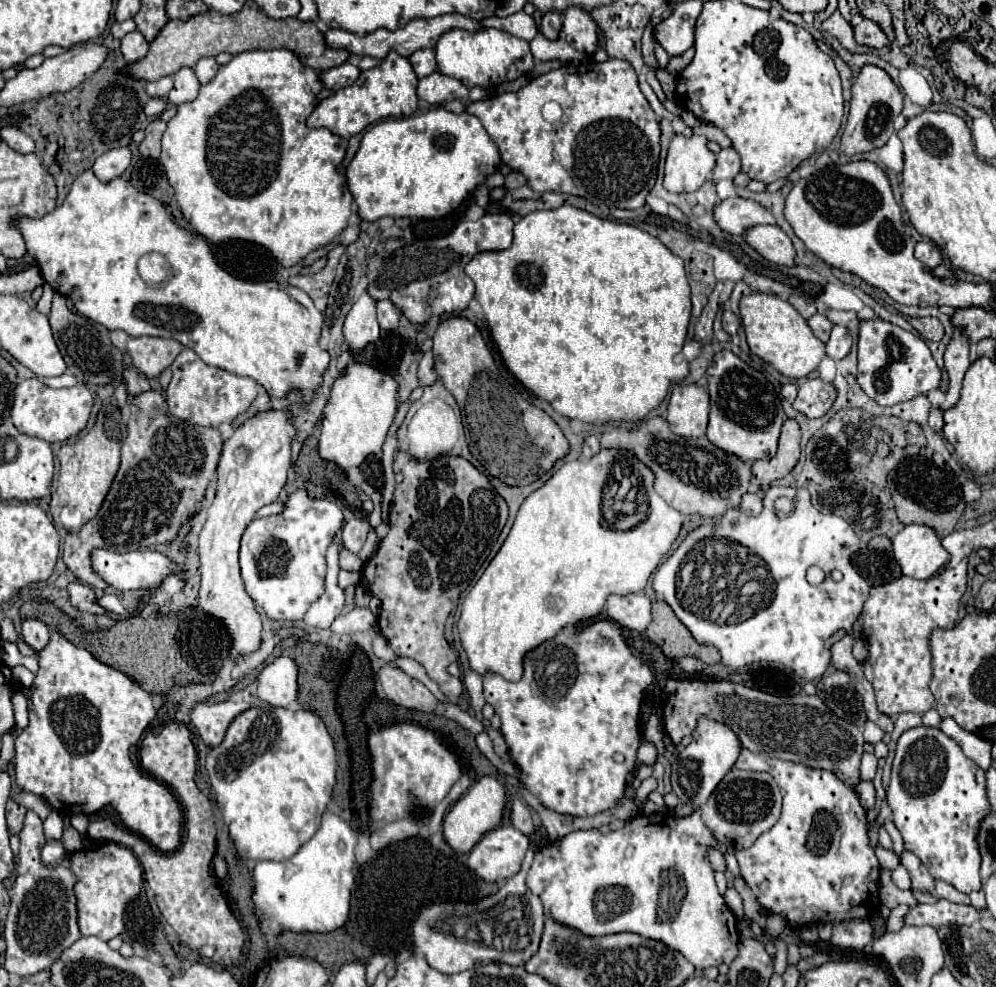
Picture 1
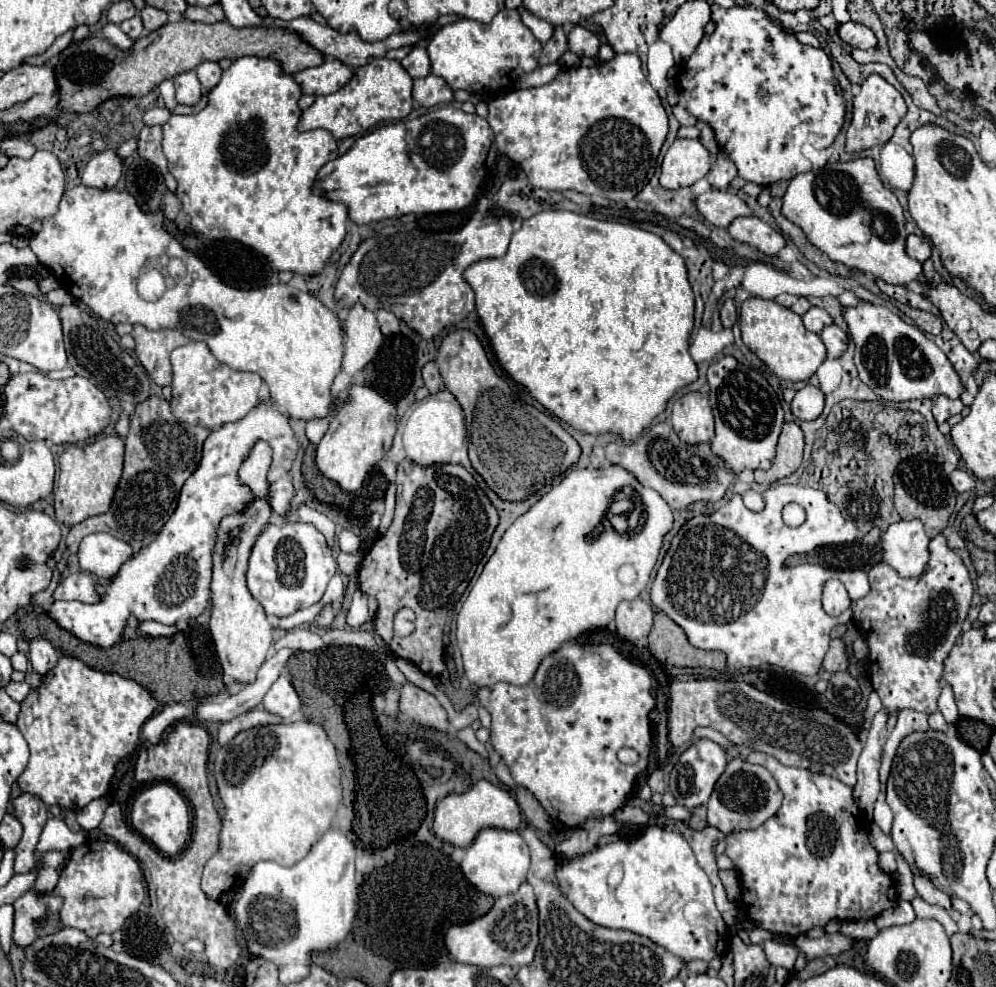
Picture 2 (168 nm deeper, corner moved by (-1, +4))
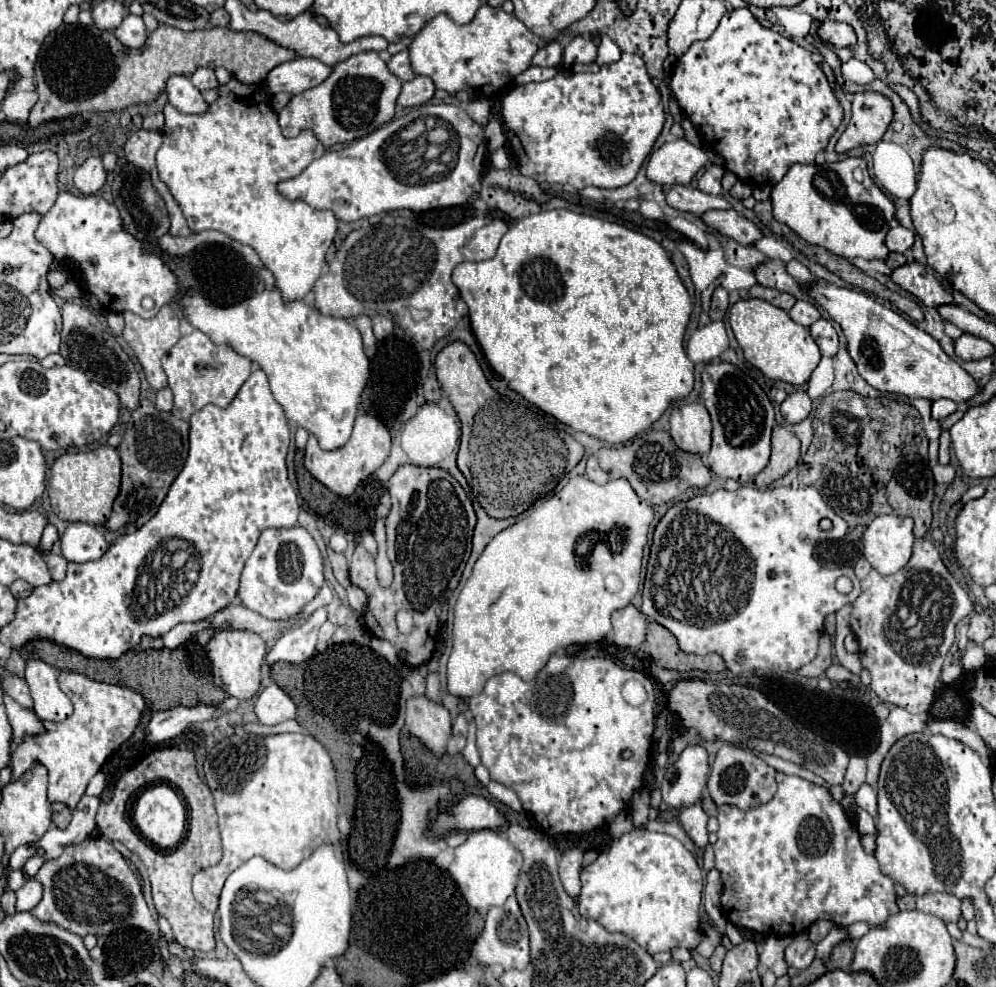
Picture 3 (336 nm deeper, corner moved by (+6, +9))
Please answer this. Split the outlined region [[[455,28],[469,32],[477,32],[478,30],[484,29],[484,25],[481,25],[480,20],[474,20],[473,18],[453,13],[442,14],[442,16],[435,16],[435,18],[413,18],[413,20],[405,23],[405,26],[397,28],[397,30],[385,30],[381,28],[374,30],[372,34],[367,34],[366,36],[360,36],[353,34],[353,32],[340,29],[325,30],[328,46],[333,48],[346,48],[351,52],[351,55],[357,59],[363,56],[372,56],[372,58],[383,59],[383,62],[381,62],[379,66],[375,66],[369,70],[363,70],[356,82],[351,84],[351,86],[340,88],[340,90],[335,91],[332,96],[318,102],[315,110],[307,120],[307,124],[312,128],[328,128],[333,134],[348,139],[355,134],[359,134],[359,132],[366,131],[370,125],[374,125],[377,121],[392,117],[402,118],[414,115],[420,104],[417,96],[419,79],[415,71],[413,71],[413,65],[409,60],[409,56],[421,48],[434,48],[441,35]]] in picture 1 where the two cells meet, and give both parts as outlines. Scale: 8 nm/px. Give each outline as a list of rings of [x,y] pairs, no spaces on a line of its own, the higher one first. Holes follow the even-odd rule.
[[[453,13],[442,14],[442,16],[435,16],[435,18],[413,18],[413,20],[405,23],[405,26],[397,28],[397,30],[385,30],[381,28],[374,30],[372,34],[367,34],[366,36],[360,36],[340,29],[327,29],[325,30],[325,36],[328,46],[346,48],[357,59],[363,56],[383,59],[391,51],[409,58],[413,52],[421,48],[434,48],[441,35],[455,28],[477,32],[484,29],[484,25],[481,25],[480,20],[474,20],[473,18]]]
[[[391,51],[379,66],[363,70],[351,86],[340,88],[332,96],[318,102],[307,124],[312,128],[328,128],[333,134],[348,139],[366,131],[377,121],[414,115],[420,104],[417,96],[418,82],[419,79],[409,58]]]

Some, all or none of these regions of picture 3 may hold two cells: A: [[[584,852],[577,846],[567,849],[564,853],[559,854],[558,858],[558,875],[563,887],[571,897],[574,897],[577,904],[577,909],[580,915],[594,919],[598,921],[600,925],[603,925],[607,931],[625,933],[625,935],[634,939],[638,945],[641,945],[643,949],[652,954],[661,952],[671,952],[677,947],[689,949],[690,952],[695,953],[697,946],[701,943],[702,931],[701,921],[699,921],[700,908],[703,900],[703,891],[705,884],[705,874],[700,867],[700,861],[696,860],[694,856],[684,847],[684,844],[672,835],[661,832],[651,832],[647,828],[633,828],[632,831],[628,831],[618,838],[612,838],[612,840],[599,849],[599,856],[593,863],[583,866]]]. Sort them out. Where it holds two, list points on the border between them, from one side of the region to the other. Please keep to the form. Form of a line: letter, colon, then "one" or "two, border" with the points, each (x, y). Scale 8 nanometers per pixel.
A: two, border (582, 865), (579, 869), (580, 889), (575, 899)

